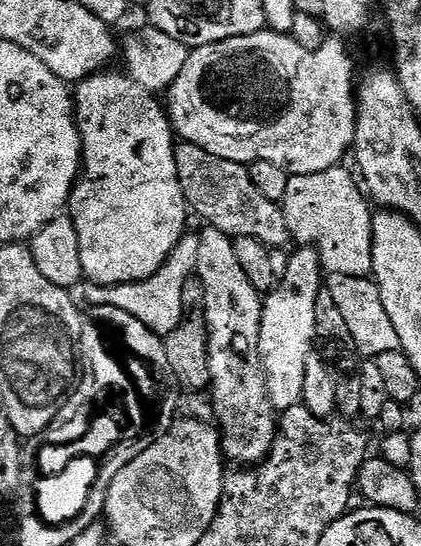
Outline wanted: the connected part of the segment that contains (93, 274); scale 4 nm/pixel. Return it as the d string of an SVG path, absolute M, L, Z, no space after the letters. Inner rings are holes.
M149 30L149 32L140 32L137 36L132 36L128 40L128 45L123 45L122 56L124 52L124 64L128 67L128 72L112 72L113 70L104 70L95 76L89 76L88 79L79 81L74 88L74 107L76 118L79 121L78 127L81 137L84 141L84 158L82 161L82 179L72 190L72 199L70 201L70 219L76 225L78 230L78 246L82 254L82 270L89 281L96 284L139 284L141 280L148 280L156 273L172 255L173 250L180 245L180 239L186 235L184 228L188 224L190 209L188 200L184 196L184 191L180 185L180 175L176 165L176 146L174 139L174 129L169 113L152 97L152 92L164 92L168 87L175 85L183 76L185 68L190 64L190 49L182 42L170 38L170 34Z

